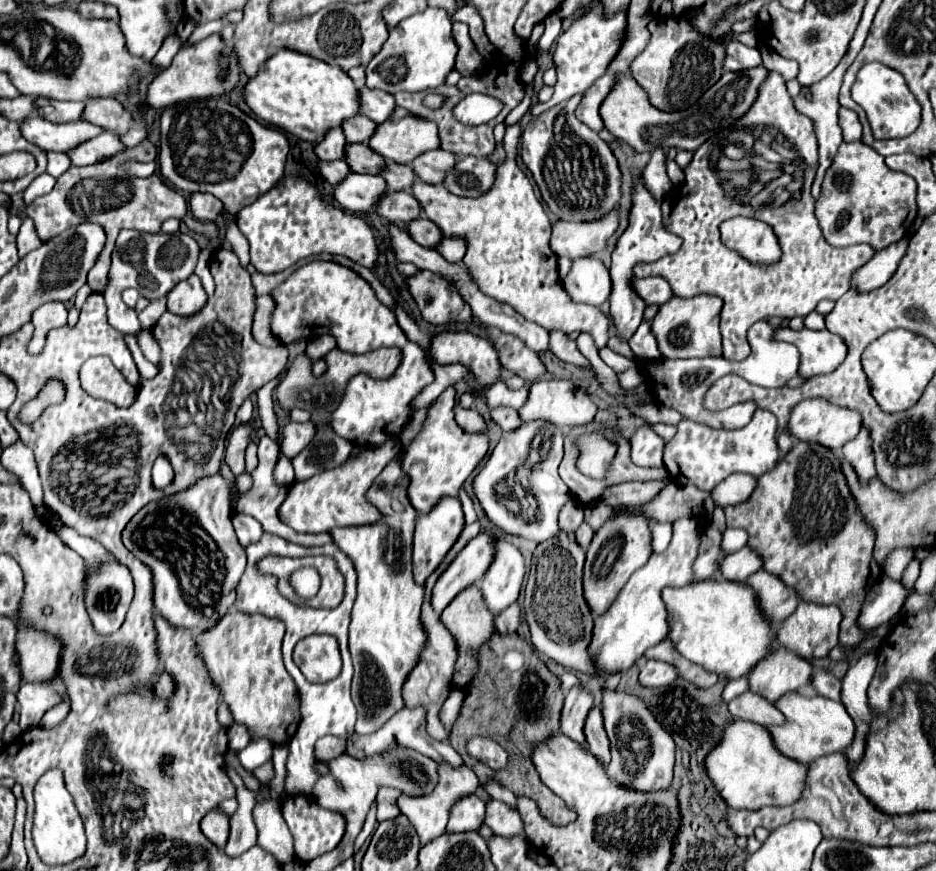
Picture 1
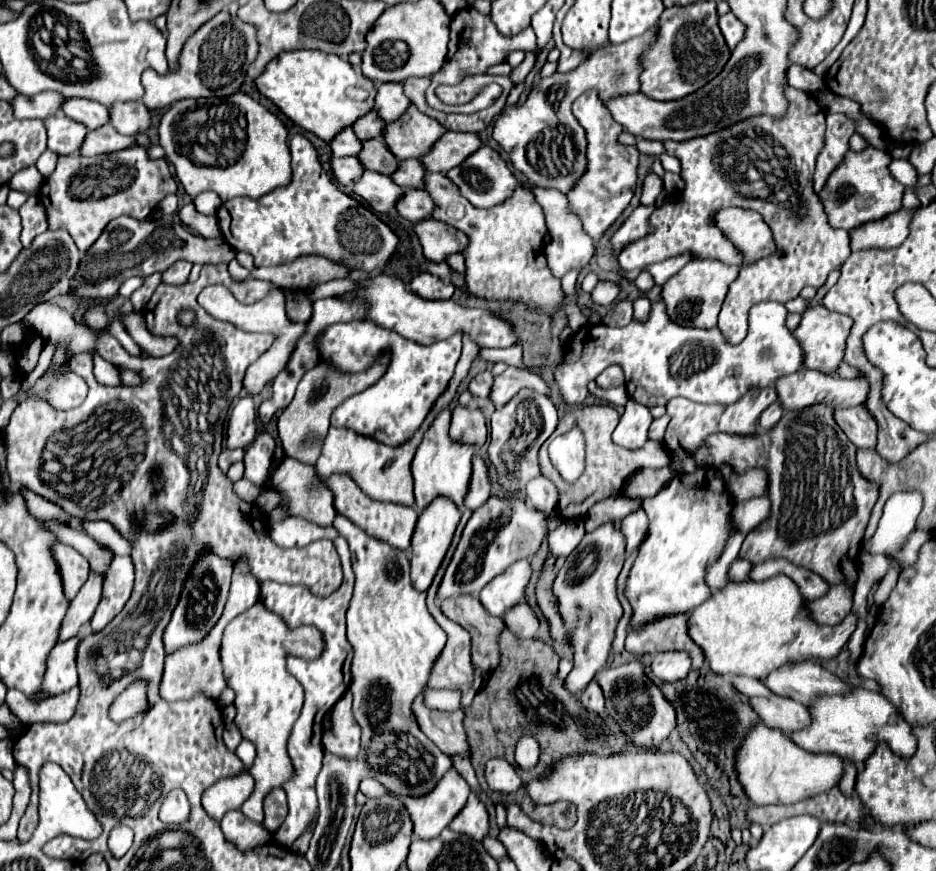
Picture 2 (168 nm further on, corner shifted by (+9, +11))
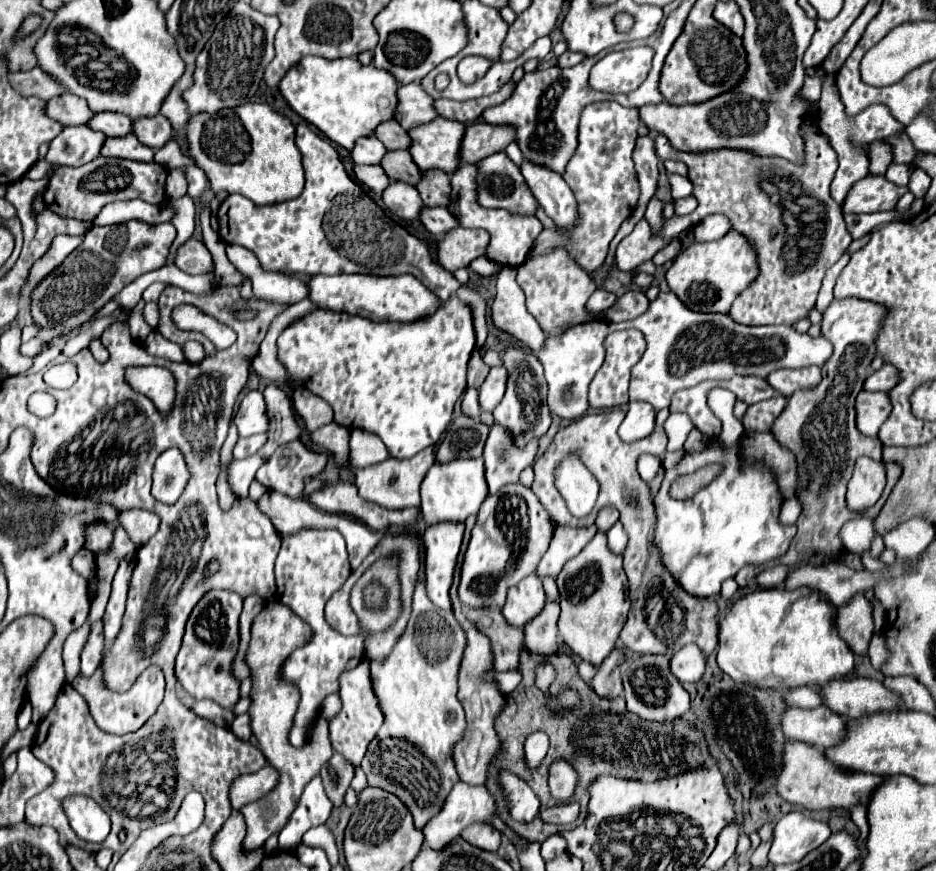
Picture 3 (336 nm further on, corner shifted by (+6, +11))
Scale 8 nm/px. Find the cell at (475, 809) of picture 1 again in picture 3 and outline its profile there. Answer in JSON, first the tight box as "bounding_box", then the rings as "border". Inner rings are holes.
{"bounding_box":[463,824,501,852],"border":[[[473,824],[471,828],[467,828],[463,832],[463,840],[473,844],[475,848],[481,848],[487,852],[497,852],[497,848],[501,844],[501,834],[497,828],[489,826],[489,824]]]}

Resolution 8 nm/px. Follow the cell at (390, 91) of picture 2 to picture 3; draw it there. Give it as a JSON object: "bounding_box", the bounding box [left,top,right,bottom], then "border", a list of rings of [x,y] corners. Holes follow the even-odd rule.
{"bounding_box":[395,84,439,130],"border":[[[407,84],[399,88],[399,116],[395,118],[403,128],[411,130],[435,120],[439,114],[433,106],[433,98],[421,88],[421,84]]]}

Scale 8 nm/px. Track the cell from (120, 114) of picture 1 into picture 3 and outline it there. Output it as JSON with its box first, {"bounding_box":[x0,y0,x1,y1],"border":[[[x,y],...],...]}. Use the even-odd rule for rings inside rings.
{"bounding_box":[135,116,173,150],"border":[[[165,116],[135,120],[135,136],[139,138],[141,144],[147,144],[149,148],[157,150],[171,140],[171,136],[173,136],[171,122]]]}

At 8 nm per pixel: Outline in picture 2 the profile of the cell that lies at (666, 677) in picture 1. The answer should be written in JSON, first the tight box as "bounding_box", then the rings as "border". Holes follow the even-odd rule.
{"bounding_box":[650,652,690,682],"border":[[[686,652],[656,654],[656,656],[652,656],[650,672],[664,682],[680,680],[682,676],[686,676],[690,672],[690,656]]]}

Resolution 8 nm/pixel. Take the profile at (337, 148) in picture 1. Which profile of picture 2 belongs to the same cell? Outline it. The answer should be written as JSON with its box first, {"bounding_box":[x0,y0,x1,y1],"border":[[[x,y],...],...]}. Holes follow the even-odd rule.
{"bounding_box":[330,128,360,156],"border":[[[344,128],[344,132],[340,130],[332,138],[330,148],[332,148],[334,156],[356,156],[356,152],[360,152],[360,140],[354,136],[354,132],[350,128]]]}

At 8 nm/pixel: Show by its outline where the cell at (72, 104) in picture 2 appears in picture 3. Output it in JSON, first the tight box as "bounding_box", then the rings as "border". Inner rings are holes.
{"bounding_box":[89,112,133,136],"border":[[[101,112],[89,120],[89,126],[103,132],[105,136],[127,136],[133,132],[133,120],[123,114]]]}

